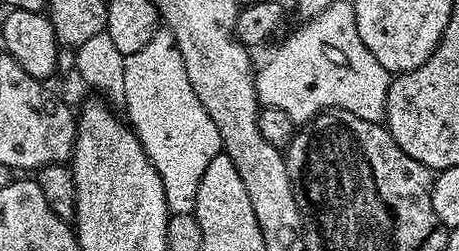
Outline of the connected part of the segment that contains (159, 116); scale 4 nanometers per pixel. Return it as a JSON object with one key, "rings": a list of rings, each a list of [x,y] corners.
{"rings":[[[159,27],[137,54],[125,56],[124,64],[126,119],[161,178],[167,211],[192,214],[201,177],[209,162],[223,151],[221,134],[217,134],[213,118],[205,114],[205,106],[201,106],[197,94],[193,94],[181,50],[177,50],[177,42],[167,27]]]}

